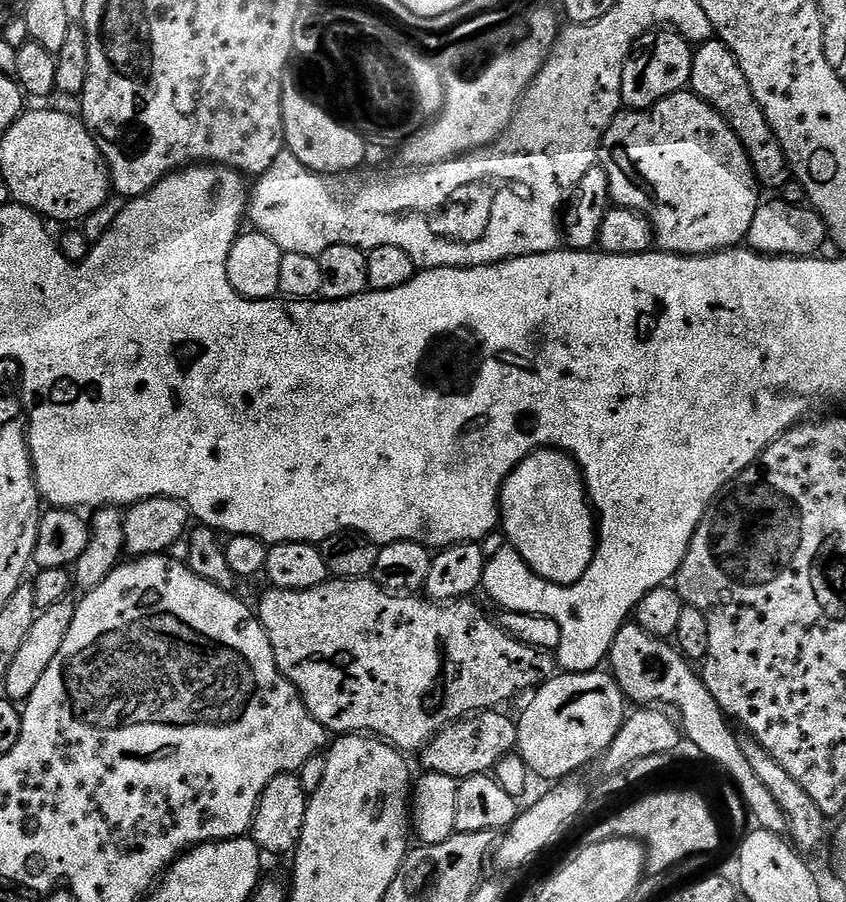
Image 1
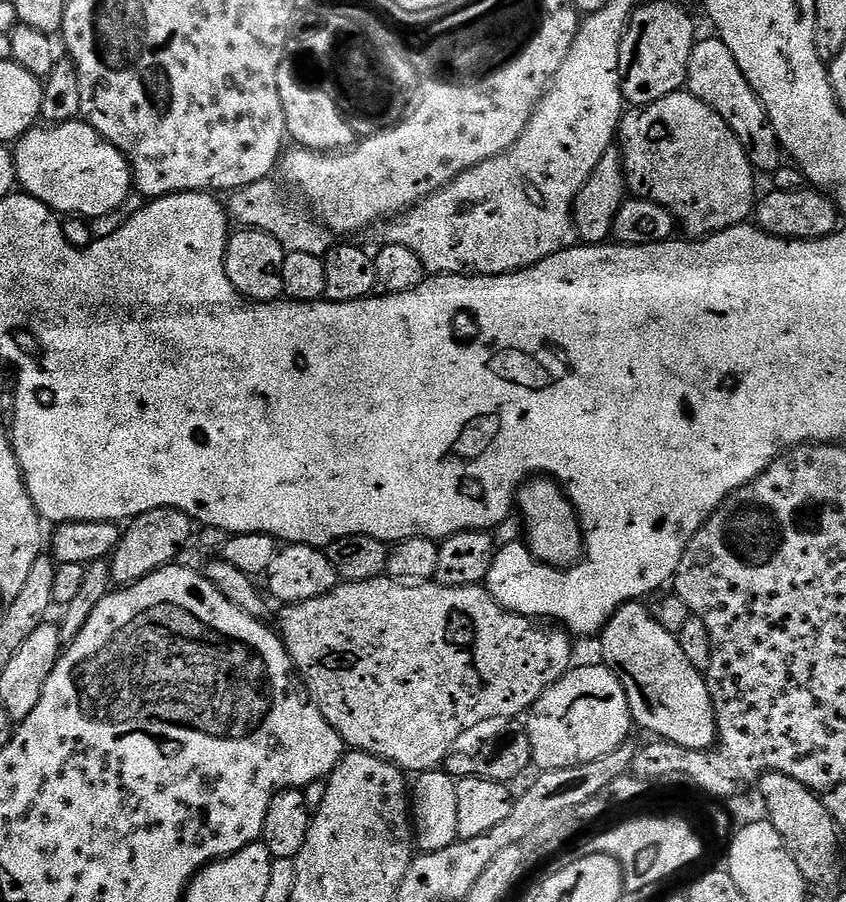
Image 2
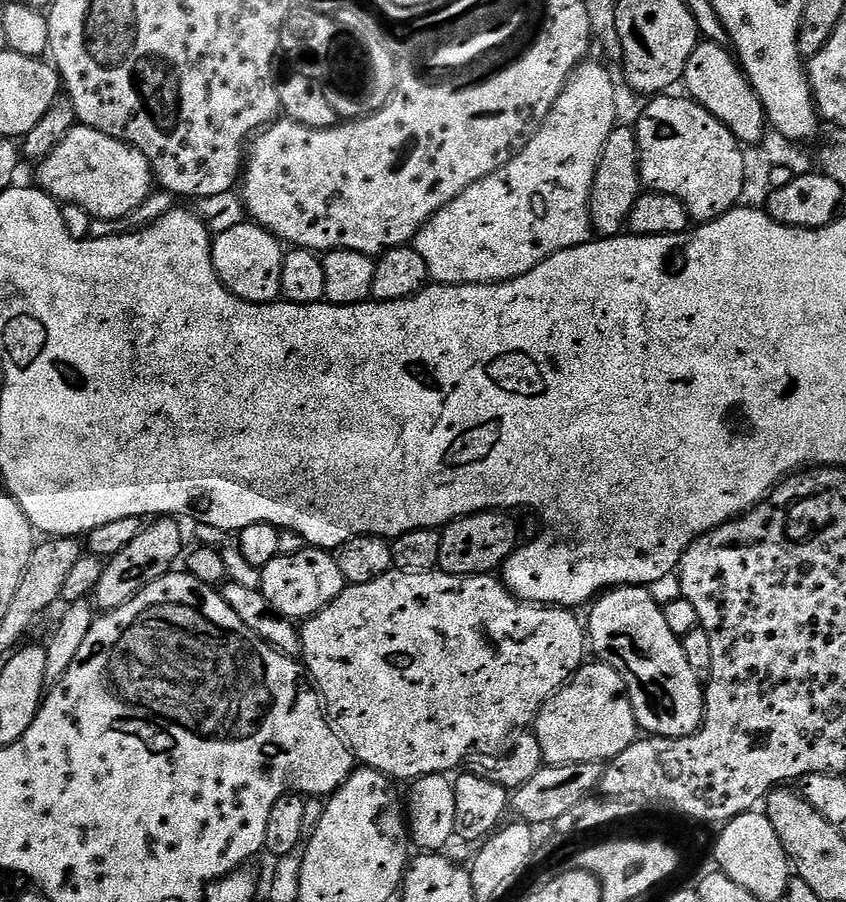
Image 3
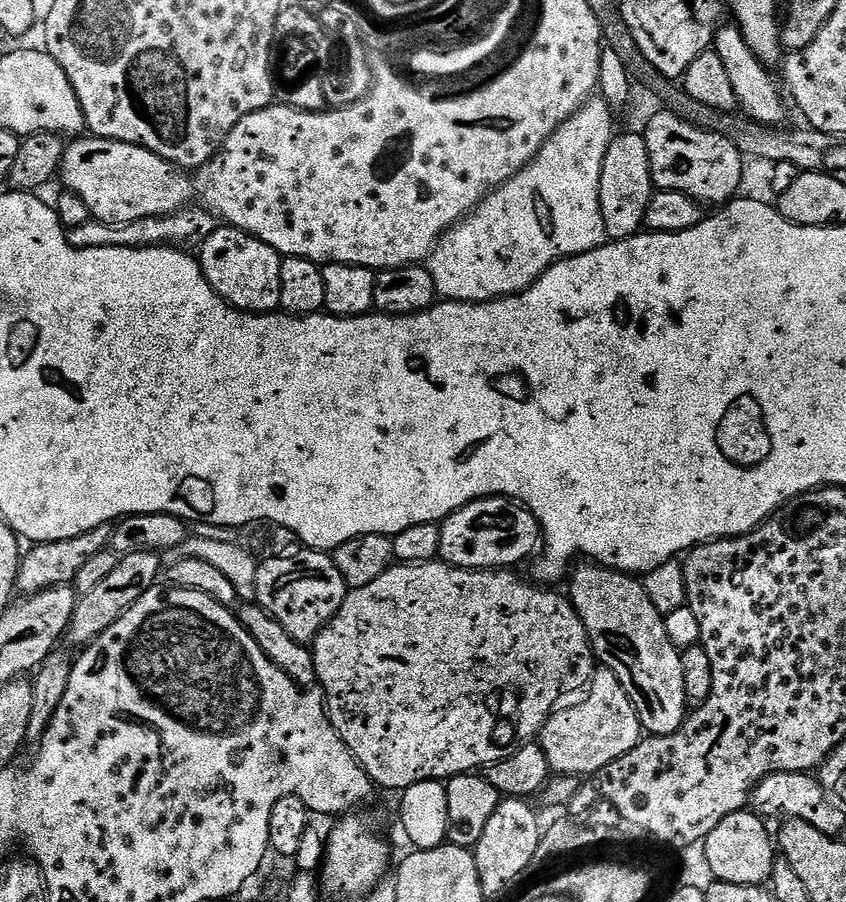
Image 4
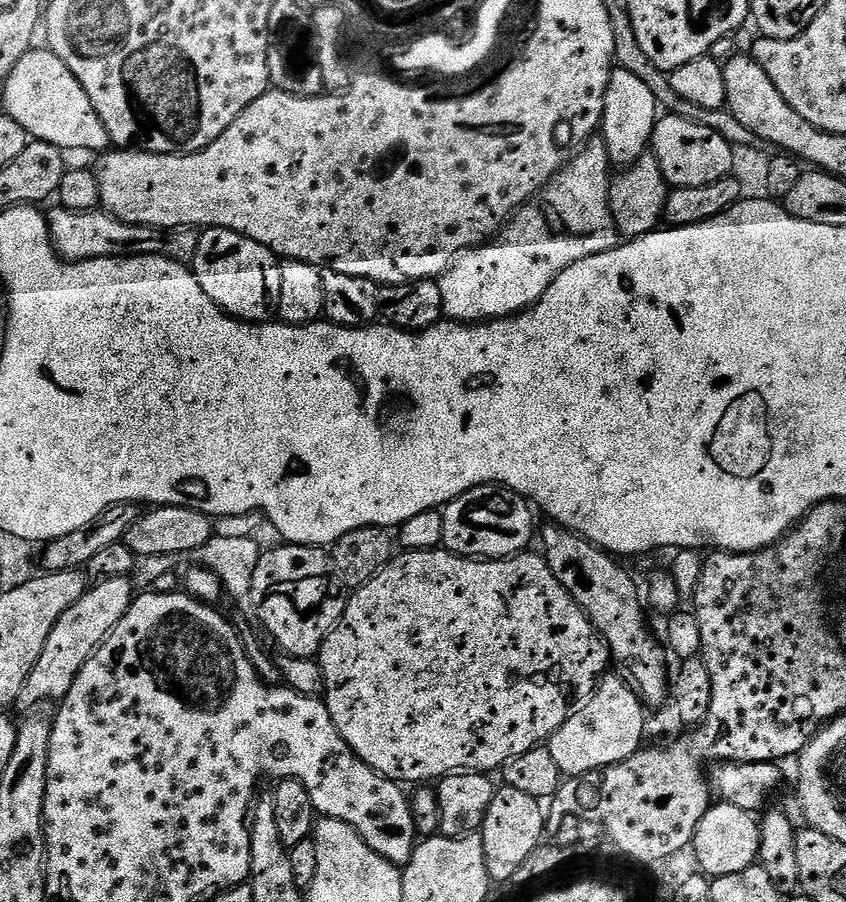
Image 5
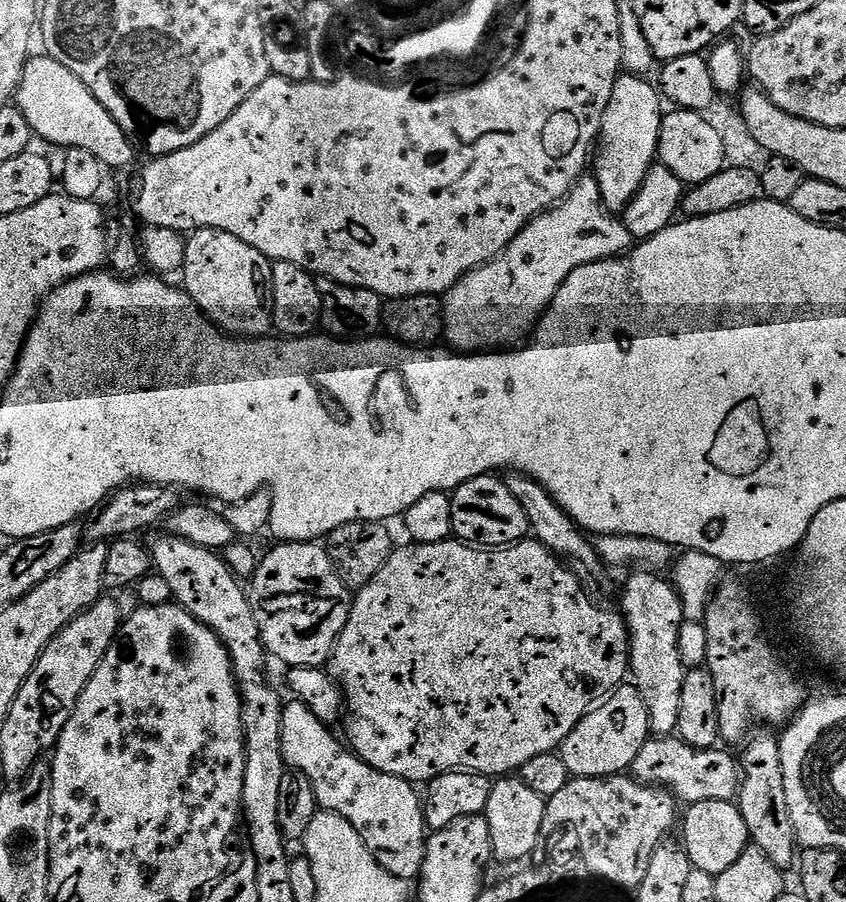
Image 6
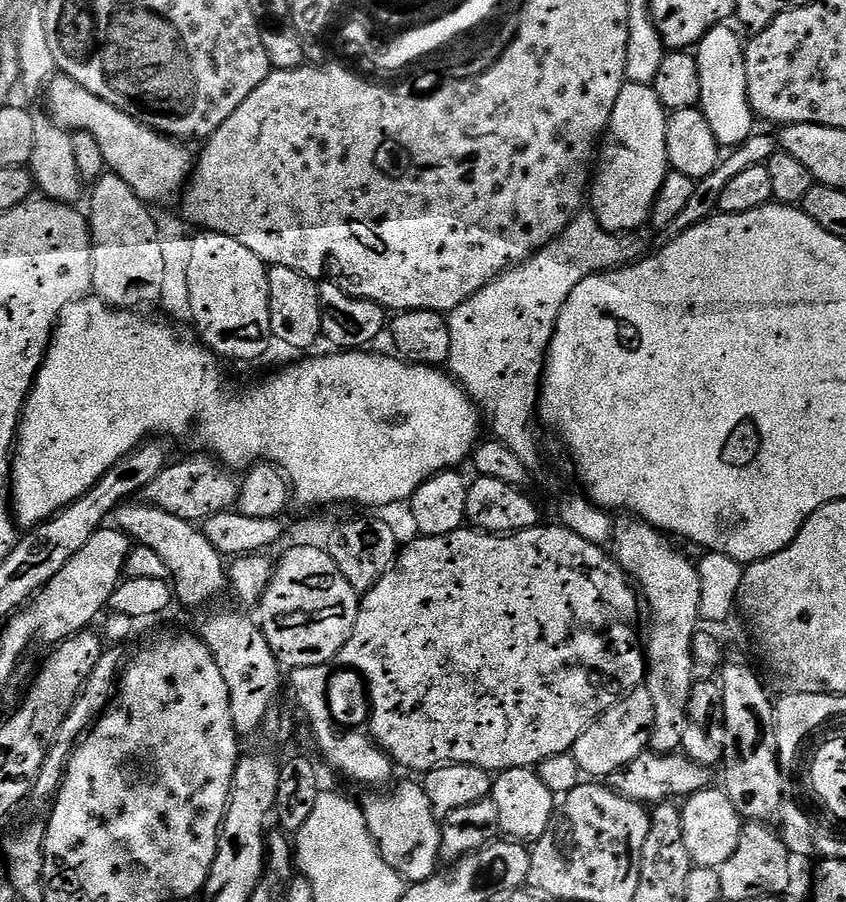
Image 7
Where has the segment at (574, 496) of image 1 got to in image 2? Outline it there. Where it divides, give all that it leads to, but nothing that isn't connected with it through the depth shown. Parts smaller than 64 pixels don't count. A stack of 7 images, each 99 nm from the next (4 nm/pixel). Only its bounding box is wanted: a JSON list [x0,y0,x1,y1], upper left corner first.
[517,477,583,567]

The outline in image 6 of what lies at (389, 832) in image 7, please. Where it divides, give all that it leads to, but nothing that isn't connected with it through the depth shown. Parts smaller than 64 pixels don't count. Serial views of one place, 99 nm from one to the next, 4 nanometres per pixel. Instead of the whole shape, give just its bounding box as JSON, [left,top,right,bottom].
[282,699,426,882]

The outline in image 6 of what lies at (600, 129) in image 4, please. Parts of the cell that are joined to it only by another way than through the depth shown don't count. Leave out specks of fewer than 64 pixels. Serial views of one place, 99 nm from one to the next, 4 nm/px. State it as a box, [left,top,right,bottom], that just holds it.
[443,174,633,354]

